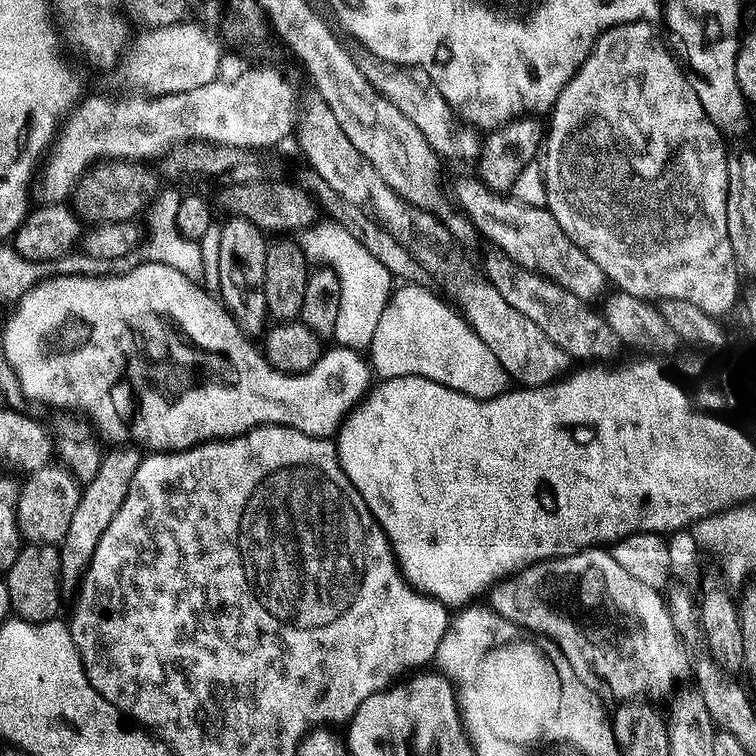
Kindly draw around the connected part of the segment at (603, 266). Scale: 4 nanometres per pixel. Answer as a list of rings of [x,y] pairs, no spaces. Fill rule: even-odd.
[[[647,22],[618,24],[615,28],[603,32],[596,39],[596,44],[592,47],[591,54],[584,60],[584,65],[570,78],[570,82],[562,90],[562,94],[558,94],[556,105],[550,109],[552,124],[550,120],[546,128],[546,147],[542,152],[542,160],[544,156],[544,196],[548,199],[546,207],[558,222],[558,226],[562,226],[564,233],[600,267],[601,272],[611,283],[612,280],[616,283],[613,285],[619,291],[629,292],[648,302],[651,300],[653,302],[685,300],[698,306],[708,316],[720,318],[723,312],[730,311],[735,304],[737,307],[738,293],[742,288],[734,250],[730,246],[730,238],[726,230],[728,170],[723,159],[714,161],[709,166],[708,172],[692,172],[692,168],[688,164],[710,155],[712,148],[719,146],[722,136],[702,110],[702,102],[698,102],[698,94],[694,94],[694,90],[688,87],[677,61],[668,60],[669,53],[666,51],[665,41],[661,37],[660,41],[652,32],[655,32],[653,25]]]

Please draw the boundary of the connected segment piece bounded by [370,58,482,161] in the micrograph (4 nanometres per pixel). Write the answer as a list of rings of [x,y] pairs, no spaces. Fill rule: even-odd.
[[[379,58],[371,61],[370,78],[377,92],[383,92],[398,107],[408,113],[416,123],[416,128],[426,138],[429,148],[433,148],[441,157],[453,156],[456,160],[475,161],[482,152],[482,136],[473,125],[463,121],[452,107],[446,103],[428,75],[415,66],[391,64],[389,60]]]

